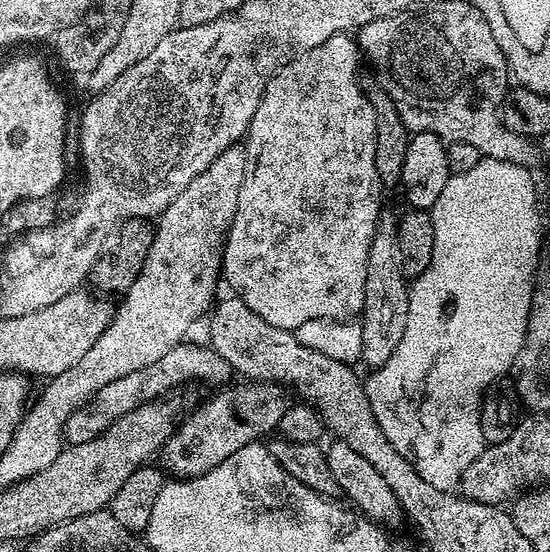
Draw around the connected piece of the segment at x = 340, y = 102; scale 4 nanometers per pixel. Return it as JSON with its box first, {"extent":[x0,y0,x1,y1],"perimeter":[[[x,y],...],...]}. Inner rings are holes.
{"extent":[222,33,382,332],"perimeter":[[[338,33],[328,38],[322,45],[307,50],[292,58],[286,65],[272,75],[267,83],[266,92],[258,105],[258,110],[248,126],[246,136],[246,154],[248,168],[242,181],[242,189],[238,193],[238,209],[234,209],[232,224],[222,248],[222,275],[233,287],[235,298],[238,298],[262,321],[274,325],[278,329],[295,332],[297,327],[306,325],[306,321],[326,319],[329,321],[348,321],[359,316],[364,310],[364,290],[366,289],[366,265],[370,257],[370,245],[376,236],[376,228],[380,225],[380,191],[382,184],[374,169],[374,145],[376,144],[376,114],[372,102],[367,97],[365,88],[358,83],[359,46],[346,33]]]}

